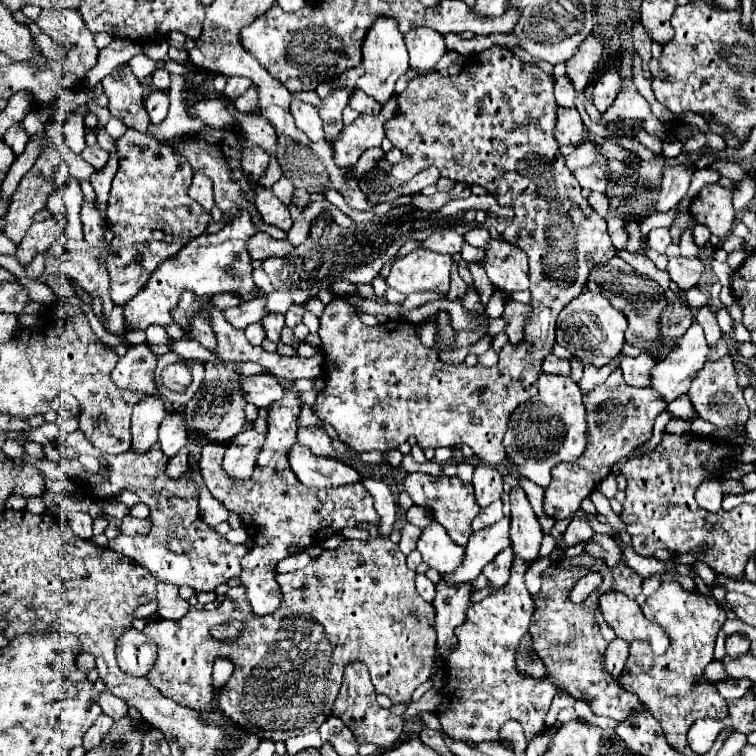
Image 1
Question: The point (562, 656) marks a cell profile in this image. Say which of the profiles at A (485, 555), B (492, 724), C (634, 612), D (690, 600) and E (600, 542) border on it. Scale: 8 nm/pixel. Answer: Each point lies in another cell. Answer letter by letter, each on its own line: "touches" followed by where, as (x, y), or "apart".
A: apart
B: touches (532, 614)
C: touches (617, 590)
D: touches (633, 694)
E: touches (602, 560)

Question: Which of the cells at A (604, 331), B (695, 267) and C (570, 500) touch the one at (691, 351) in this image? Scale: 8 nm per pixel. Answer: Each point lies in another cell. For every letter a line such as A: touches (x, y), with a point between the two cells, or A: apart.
A: apart
B: apart
C: touches (659, 392)

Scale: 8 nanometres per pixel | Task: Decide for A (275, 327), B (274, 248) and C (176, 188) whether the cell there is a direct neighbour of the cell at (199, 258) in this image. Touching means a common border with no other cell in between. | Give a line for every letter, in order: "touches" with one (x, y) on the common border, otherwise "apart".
A: apart
B: touches (246, 245)
C: touches (161, 262)

